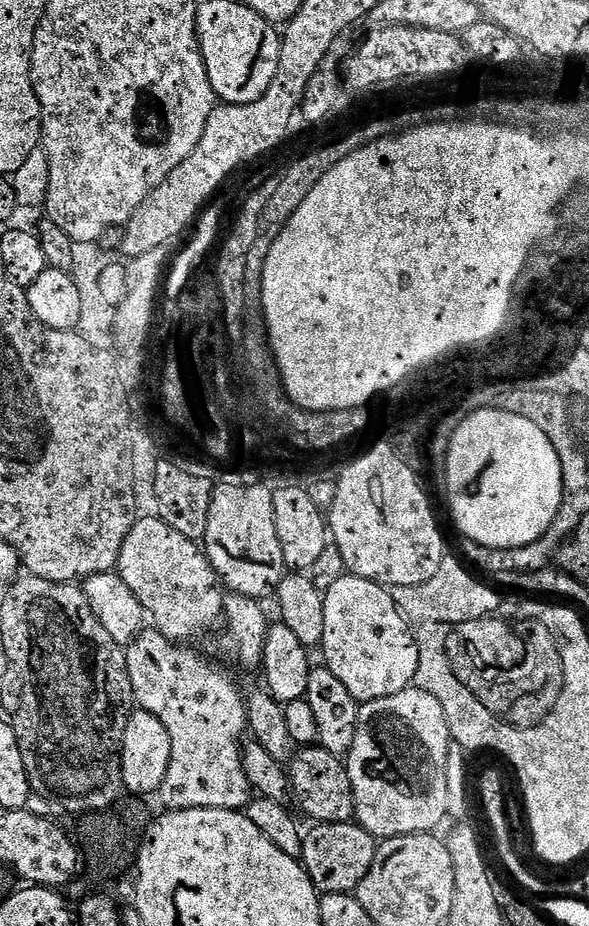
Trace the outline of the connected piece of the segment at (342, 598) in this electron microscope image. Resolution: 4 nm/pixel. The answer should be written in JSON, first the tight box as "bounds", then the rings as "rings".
{"bounds":[323,575,420,702],"rings":[[[343,575],[323,593],[323,663],[358,702],[384,699],[413,687],[420,651],[391,591],[361,576]]]}

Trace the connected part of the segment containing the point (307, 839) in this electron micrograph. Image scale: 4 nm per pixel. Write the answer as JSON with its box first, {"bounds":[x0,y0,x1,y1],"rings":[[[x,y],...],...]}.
{"bounds":[302,822,378,896],"rings":[[[356,822],[317,823],[309,832],[303,833],[302,863],[317,892],[321,894],[333,896],[355,893],[376,859],[378,859],[378,840]]]}

